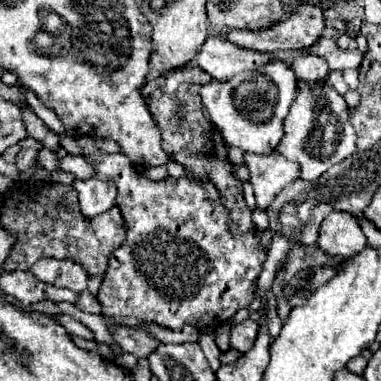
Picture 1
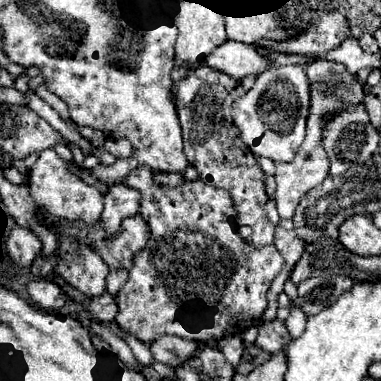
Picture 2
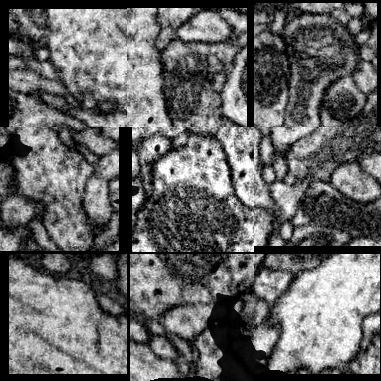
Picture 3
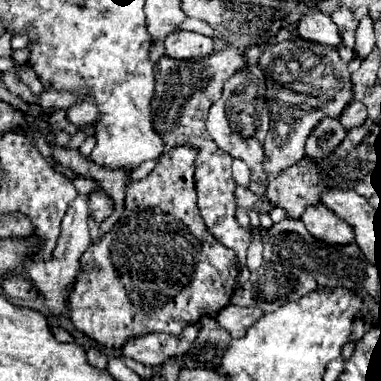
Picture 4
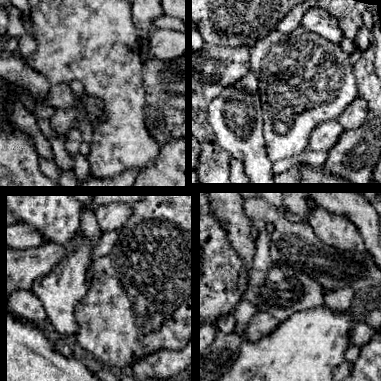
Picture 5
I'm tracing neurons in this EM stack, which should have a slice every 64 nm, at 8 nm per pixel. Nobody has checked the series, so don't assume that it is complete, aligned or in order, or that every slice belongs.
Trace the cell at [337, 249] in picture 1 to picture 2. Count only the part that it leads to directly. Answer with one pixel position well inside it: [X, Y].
[358, 234]

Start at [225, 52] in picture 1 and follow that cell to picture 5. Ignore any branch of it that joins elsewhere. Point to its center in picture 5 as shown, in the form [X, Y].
[165, 44]

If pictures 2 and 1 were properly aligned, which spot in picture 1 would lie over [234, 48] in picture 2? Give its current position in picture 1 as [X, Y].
[213, 44]

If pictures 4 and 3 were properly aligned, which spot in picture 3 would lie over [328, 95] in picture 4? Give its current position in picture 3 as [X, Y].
[344, 64]

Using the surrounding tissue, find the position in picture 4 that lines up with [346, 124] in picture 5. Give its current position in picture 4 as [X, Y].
[348, 131]

